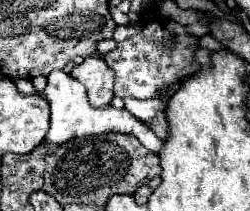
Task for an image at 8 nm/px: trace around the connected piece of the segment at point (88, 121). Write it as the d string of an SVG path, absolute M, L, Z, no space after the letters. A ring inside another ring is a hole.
M53 71L47 77L47 87L43 95L51 103L51 127L47 133L47 141L51 145L61 145L73 137L85 137L85 135L97 135L97 133L107 133L107 131L117 131L117 133L131 133L135 135L149 151L159 153L163 149L163 139L159 139L147 125L137 121L129 111L125 109L115 109L115 107L103 107L103 109L93 109L87 101L87 91L85 87L73 79L65 71Z

